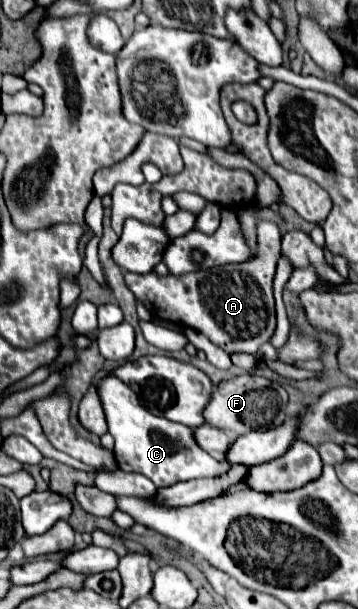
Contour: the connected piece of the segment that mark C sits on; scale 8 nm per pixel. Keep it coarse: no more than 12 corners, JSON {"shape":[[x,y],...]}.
{"shape":[[120,378],[98,384],[116,464],[158,488],[214,478],[184,424],[148,412]]}

